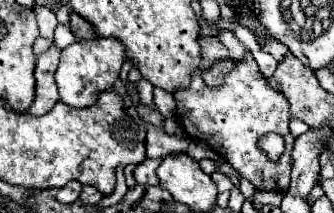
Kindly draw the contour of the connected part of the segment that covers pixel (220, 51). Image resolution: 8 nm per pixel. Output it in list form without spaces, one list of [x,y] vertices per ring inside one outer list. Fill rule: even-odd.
[[[200,36],[198,44],[202,52],[200,68],[192,72],[188,88],[180,88],[180,92],[174,92],[176,118],[182,122],[190,138],[208,142],[222,158],[226,158],[226,162],[230,162],[240,172],[242,178],[250,180],[256,190],[286,192],[292,168],[290,152],[294,144],[294,138],[288,130],[288,100],[284,100],[284,94],[272,88],[270,82],[260,74],[250,50],[246,50],[242,60],[234,60],[230,58],[228,48],[218,40],[218,36]],[[224,60],[230,60],[234,64],[232,70],[224,76],[224,84],[216,88],[204,84],[202,74]],[[270,132],[280,134],[284,138],[284,154],[280,156],[280,160],[270,160],[266,152],[258,146],[260,138]]]

